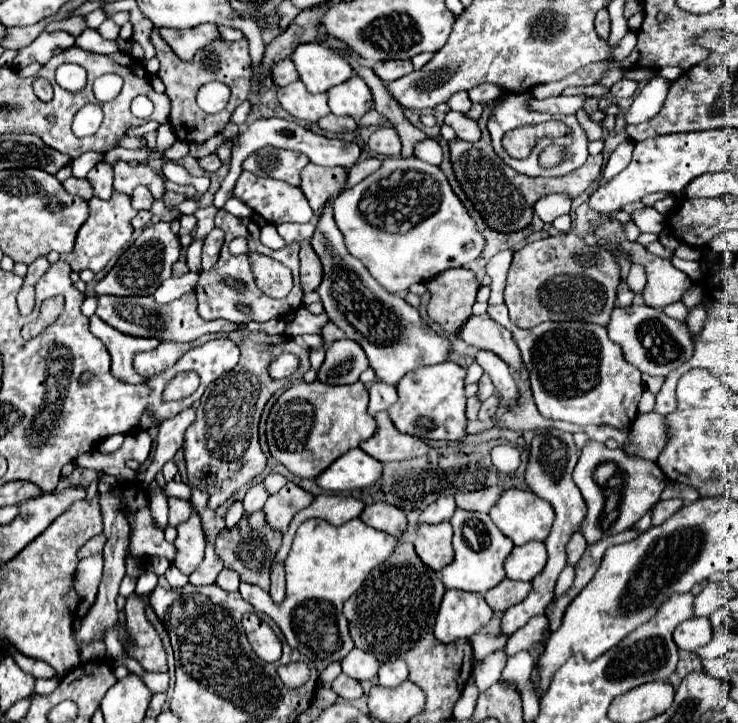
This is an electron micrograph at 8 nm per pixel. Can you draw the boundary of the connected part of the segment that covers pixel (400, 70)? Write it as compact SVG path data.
M386 60L386 62L378 62L374 66L374 74L382 80L382 82L392 82L398 80L406 74L412 72L412 64L410 60Z

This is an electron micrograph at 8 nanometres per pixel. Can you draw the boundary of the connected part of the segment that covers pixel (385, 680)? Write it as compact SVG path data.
M394 660L394 662L386 662L380 666L378 670L378 682L382 686L398 686L400 682L404 682L408 678L408 668L402 660Z

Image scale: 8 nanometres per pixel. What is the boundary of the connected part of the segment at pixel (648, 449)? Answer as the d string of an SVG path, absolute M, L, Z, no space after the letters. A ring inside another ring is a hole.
M656 412L640 414L632 426L632 438L628 454L636 454L640 458L656 461L664 449L666 428L664 416L656 416Z

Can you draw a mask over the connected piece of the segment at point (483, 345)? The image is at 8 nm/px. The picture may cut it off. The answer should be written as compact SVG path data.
M486 314L482 316L470 316L468 324L464 324L460 338L470 344L476 346L478 350L488 350L496 356L500 356L512 370L524 370L522 360L520 360L520 352L512 340L512 334L502 328L500 324L492 322Z

